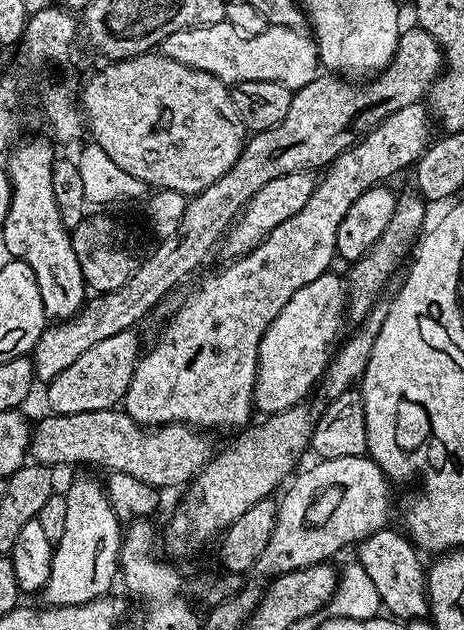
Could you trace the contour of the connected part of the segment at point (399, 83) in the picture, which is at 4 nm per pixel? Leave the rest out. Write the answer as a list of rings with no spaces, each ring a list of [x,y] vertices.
[[[411,26],[410,29],[399,31],[398,45],[394,56],[388,62],[388,66],[377,73],[373,78],[365,82],[351,82],[338,74],[319,74],[308,86],[297,89],[292,98],[292,106],[284,118],[275,128],[269,128],[263,132],[254,132],[246,141],[245,147],[237,162],[224,174],[224,178],[216,178],[208,190],[198,192],[186,201],[186,209],[180,218],[180,226],[176,226],[176,234],[165,237],[162,244],[150,257],[143,259],[137,270],[128,278],[120,290],[111,292],[99,292],[91,295],[83,304],[82,309],[68,320],[60,320],[51,323],[41,334],[36,342],[32,353],[34,362],[34,374],[39,381],[49,382],[56,378],[62,370],[68,370],[84,350],[96,346],[96,342],[104,342],[104,338],[112,338],[112,334],[120,334],[137,329],[138,323],[177,286],[181,280],[186,280],[206,259],[214,247],[223,243],[224,237],[230,231],[230,225],[242,215],[242,210],[247,202],[272,178],[280,178],[280,174],[292,174],[293,172],[309,172],[311,170],[322,170],[333,164],[334,159],[344,150],[348,150],[357,144],[363,136],[367,136],[374,127],[388,114],[396,114],[396,110],[404,110],[404,106],[412,106],[419,103],[429,93],[430,87],[438,79],[442,72],[444,61],[442,50],[438,47],[436,38],[428,34],[424,29]]]

